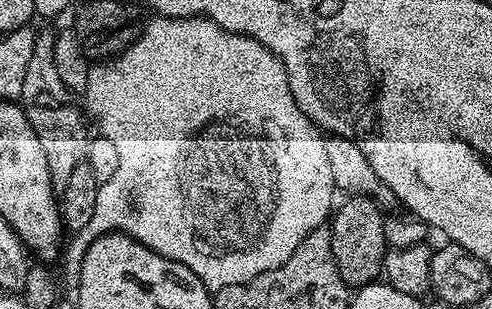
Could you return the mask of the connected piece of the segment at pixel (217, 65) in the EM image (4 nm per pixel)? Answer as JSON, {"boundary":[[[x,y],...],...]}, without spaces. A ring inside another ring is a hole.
{"boundary":[[[153,16],[153,21],[144,29],[144,34],[136,42],[129,44],[113,61],[105,65],[93,64],[88,71],[86,91],[83,100],[88,100],[88,109],[96,120],[99,132],[114,142],[118,150],[118,172],[109,181],[100,185],[98,199],[94,203],[94,219],[82,231],[75,234],[77,254],[84,254],[93,241],[113,231],[127,233],[163,257],[182,263],[202,279],[209,291],[224,288],[226,285],[247,286],[249,282],[265,276],[266,271],[280,267],[296,245],[302,243],[310,231],[321,228],[329,218],[332,193],[337,192],[334,179],[330,175],[330,163],[326,159],[326,147],[321,130],[311,119],[300,112],[292,94],[286,75],[286,67],[267,49],[261,41],[245,37],[242,33],[231,33],[206,17],[161,17]]]}

